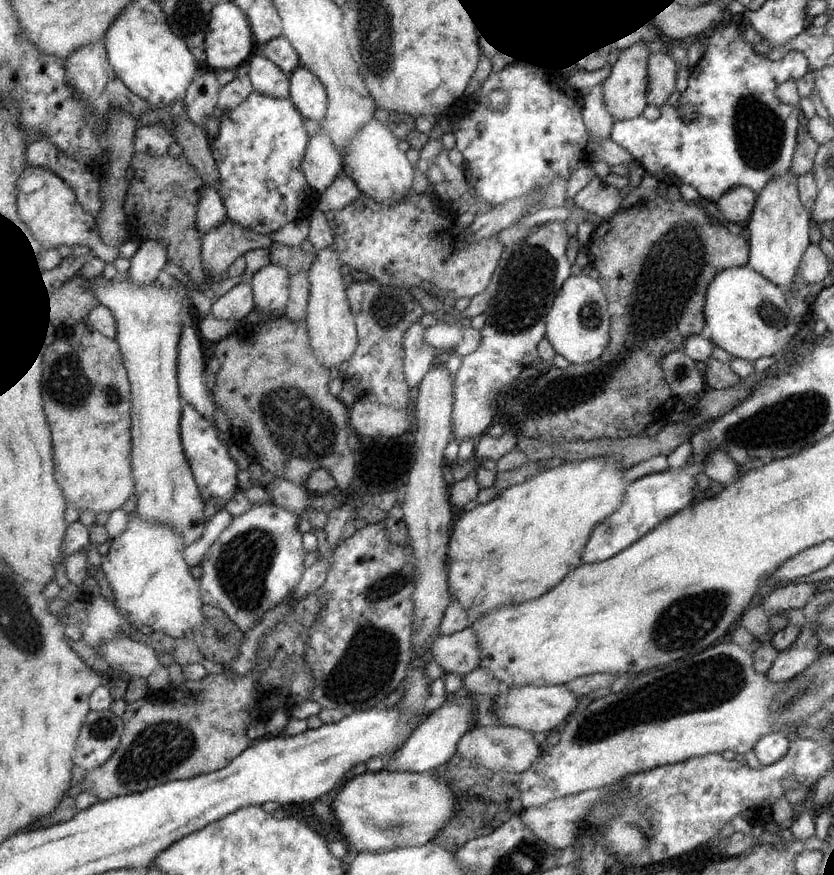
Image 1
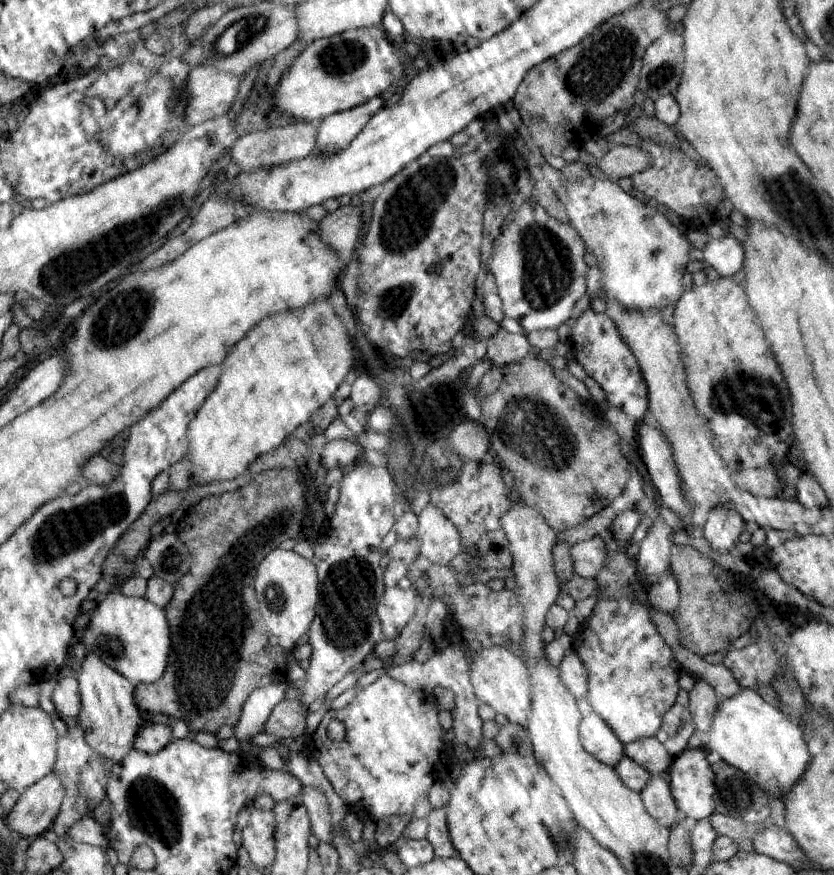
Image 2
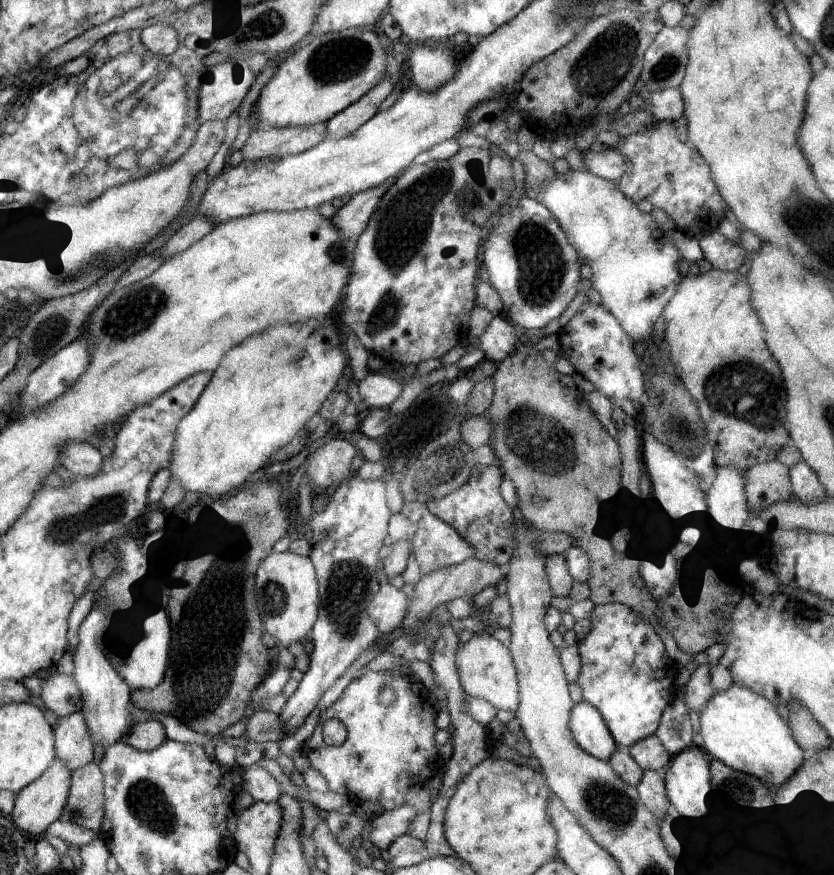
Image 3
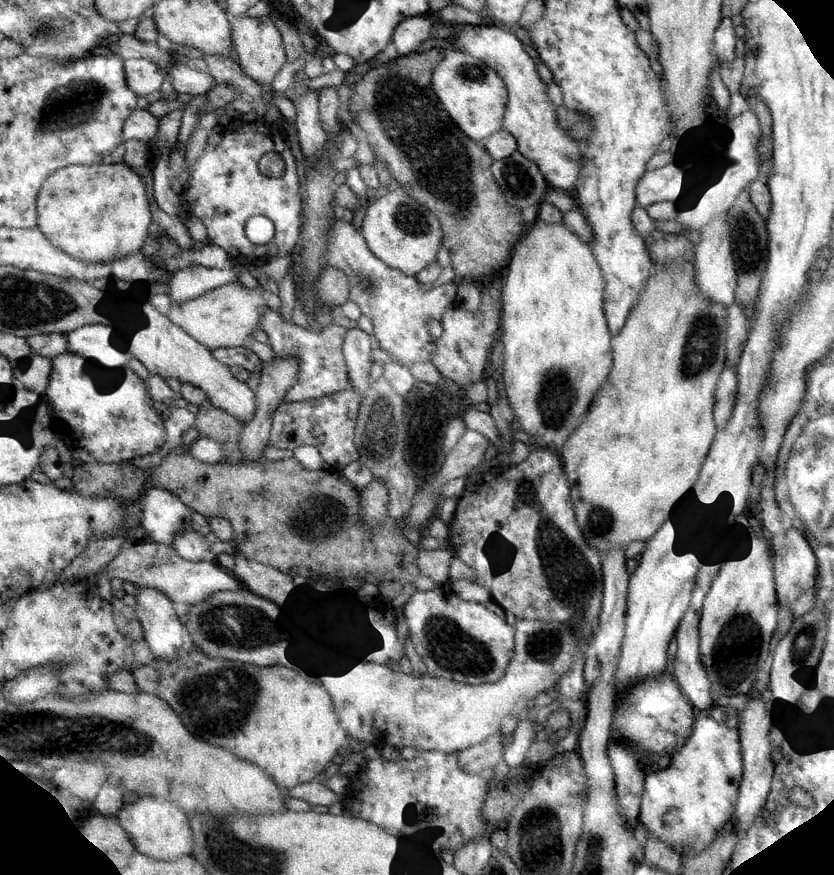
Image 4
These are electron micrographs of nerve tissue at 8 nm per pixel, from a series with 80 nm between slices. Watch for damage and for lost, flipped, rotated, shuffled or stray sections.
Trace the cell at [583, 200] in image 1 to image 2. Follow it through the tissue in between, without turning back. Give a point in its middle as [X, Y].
[289, 719]

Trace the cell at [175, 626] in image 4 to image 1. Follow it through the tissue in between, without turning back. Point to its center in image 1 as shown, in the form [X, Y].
[145, 264]

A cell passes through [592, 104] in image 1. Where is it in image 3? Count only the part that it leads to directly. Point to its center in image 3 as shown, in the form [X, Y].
[342, 866]

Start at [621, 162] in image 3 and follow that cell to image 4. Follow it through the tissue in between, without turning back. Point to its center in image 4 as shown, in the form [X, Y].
[474, 759]

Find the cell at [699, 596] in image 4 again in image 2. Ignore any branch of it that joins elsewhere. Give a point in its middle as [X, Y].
[271, 148]

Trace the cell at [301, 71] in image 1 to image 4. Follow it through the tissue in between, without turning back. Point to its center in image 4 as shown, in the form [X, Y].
[101, 345]

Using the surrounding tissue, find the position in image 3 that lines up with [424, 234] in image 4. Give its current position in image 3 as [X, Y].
[271, 579]

